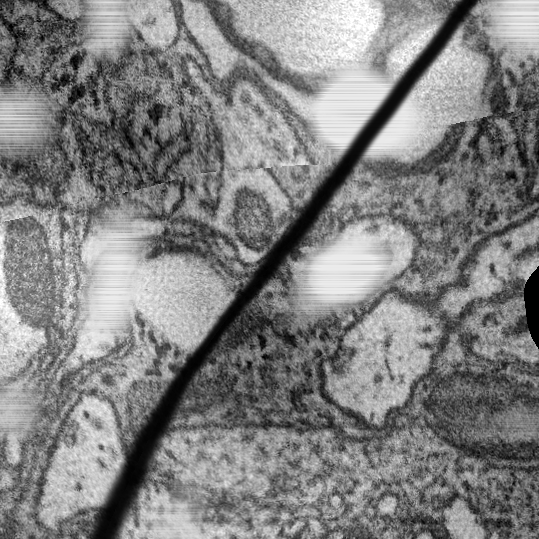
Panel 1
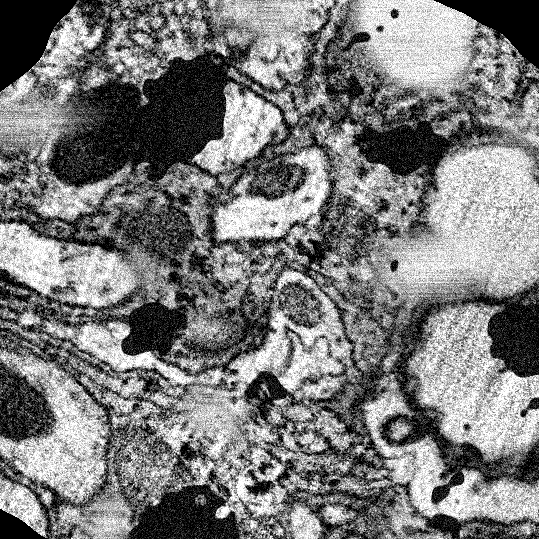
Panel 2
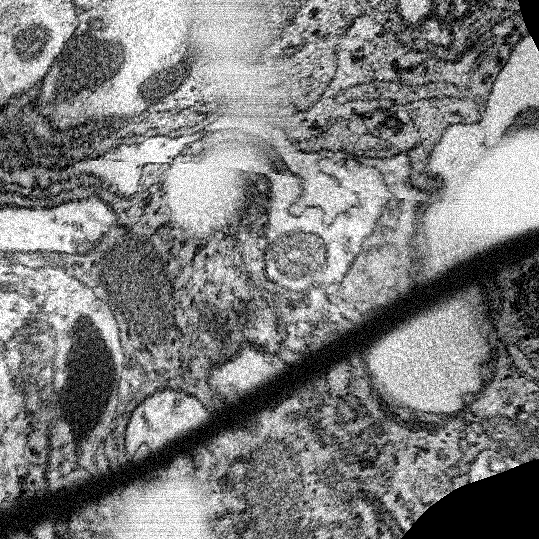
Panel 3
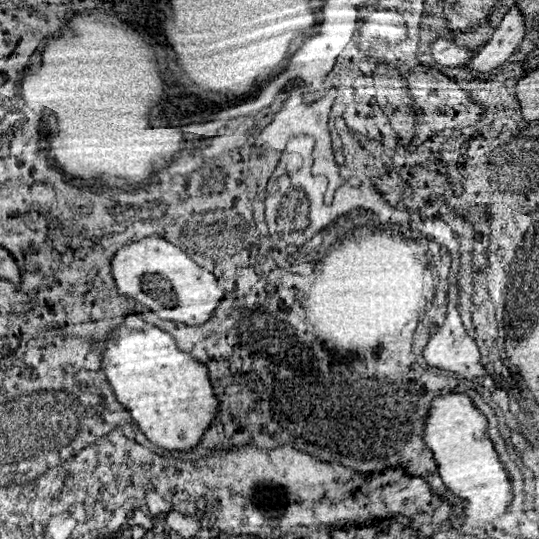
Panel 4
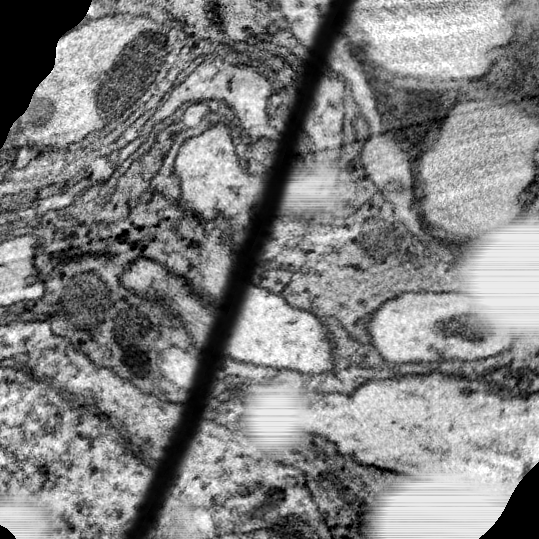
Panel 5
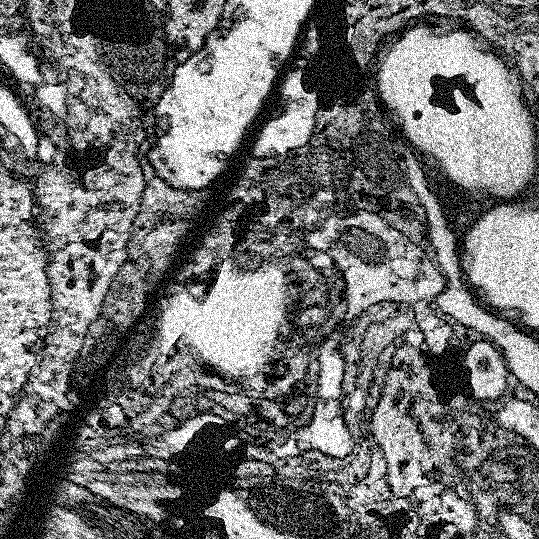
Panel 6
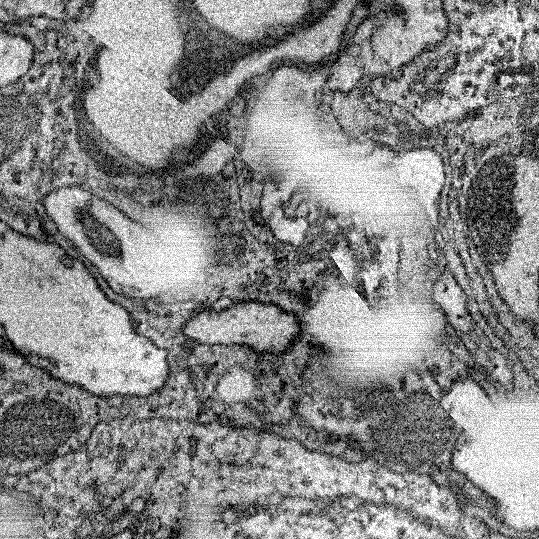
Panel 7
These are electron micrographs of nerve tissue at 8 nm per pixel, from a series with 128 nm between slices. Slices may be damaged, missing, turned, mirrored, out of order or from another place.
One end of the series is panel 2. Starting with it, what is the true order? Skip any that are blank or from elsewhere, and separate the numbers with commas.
2, 3, 4, 1, 6, 7, 5

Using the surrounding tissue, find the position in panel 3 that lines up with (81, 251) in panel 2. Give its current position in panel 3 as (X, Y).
(90, 258)

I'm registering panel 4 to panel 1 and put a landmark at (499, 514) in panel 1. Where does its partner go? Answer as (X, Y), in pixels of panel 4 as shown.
(23, 521)

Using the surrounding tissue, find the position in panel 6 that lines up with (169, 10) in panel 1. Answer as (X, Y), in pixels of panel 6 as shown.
(483, 351)

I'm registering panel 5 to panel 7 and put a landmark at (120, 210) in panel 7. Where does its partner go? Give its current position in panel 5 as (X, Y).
(431, 294)

